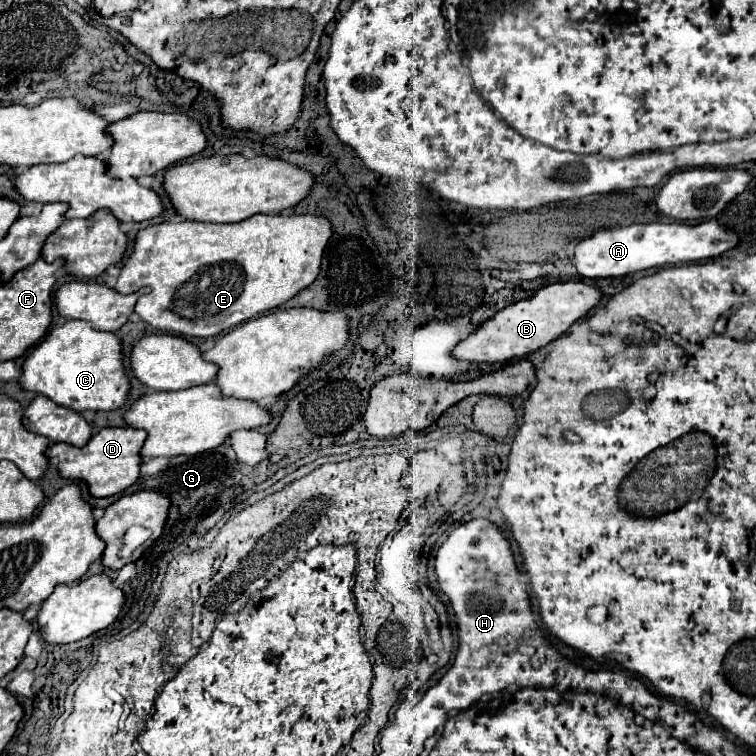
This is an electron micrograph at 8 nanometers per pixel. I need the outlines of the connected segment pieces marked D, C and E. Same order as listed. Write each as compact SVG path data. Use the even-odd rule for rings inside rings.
M103 427L95 433L85 447L73 447L67 443L53 443L47 449L49 459L57 461L57 469L65 479L79 479L89 485L93 497L109 497L123 493L139 479L139 469L143 463L141 447L147 439L143 429L133 427Z
M71 319L61 327L53 327L25 359L21 385L27 391L43 393L55 403L75 411L115 411L125 405L131 391L121 337L97 331L91 323L81 319Z
M253 215L235 225L219 223L157 223L139 231L133 253L117 279L115 291L133 293L139 287L151 287L151 293L141 295L135 313L151 327L187 337L213 337L229 331L251 317L293 299L309 287L321 269L325 245L331 237L331 223L321 215Z

